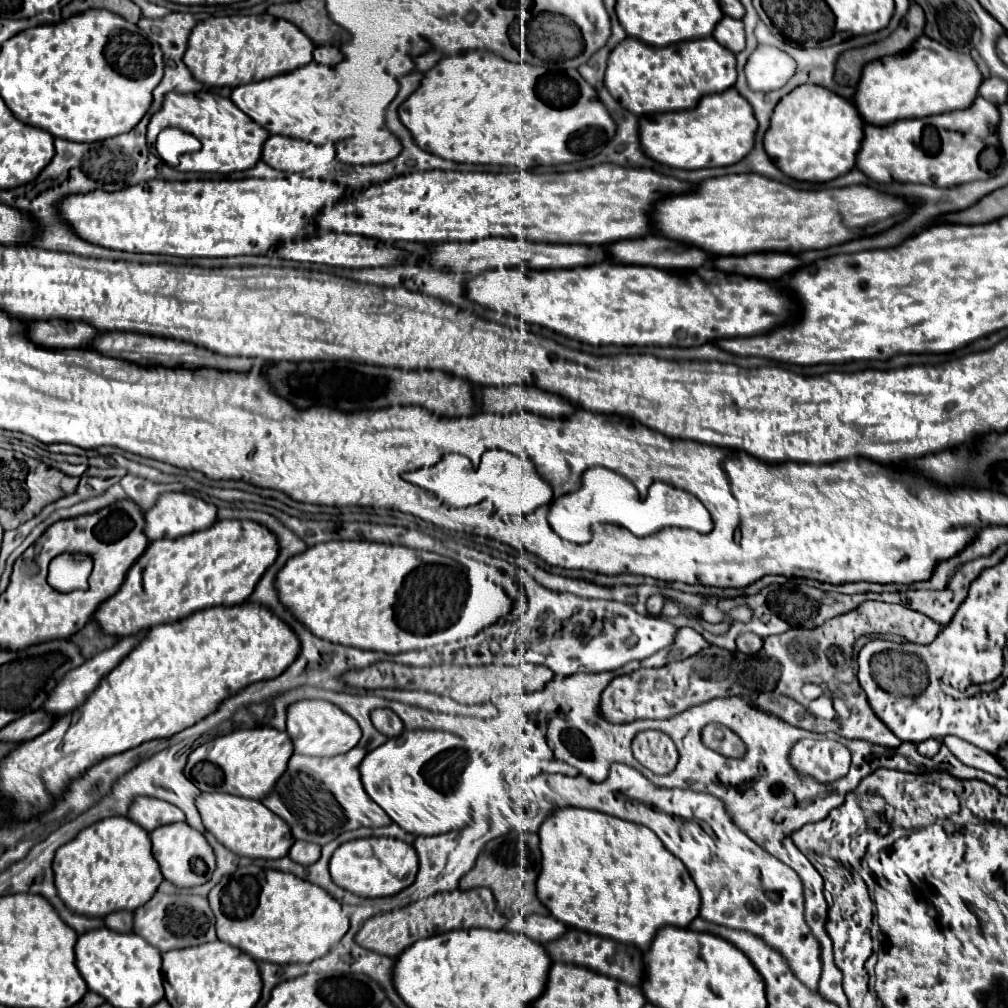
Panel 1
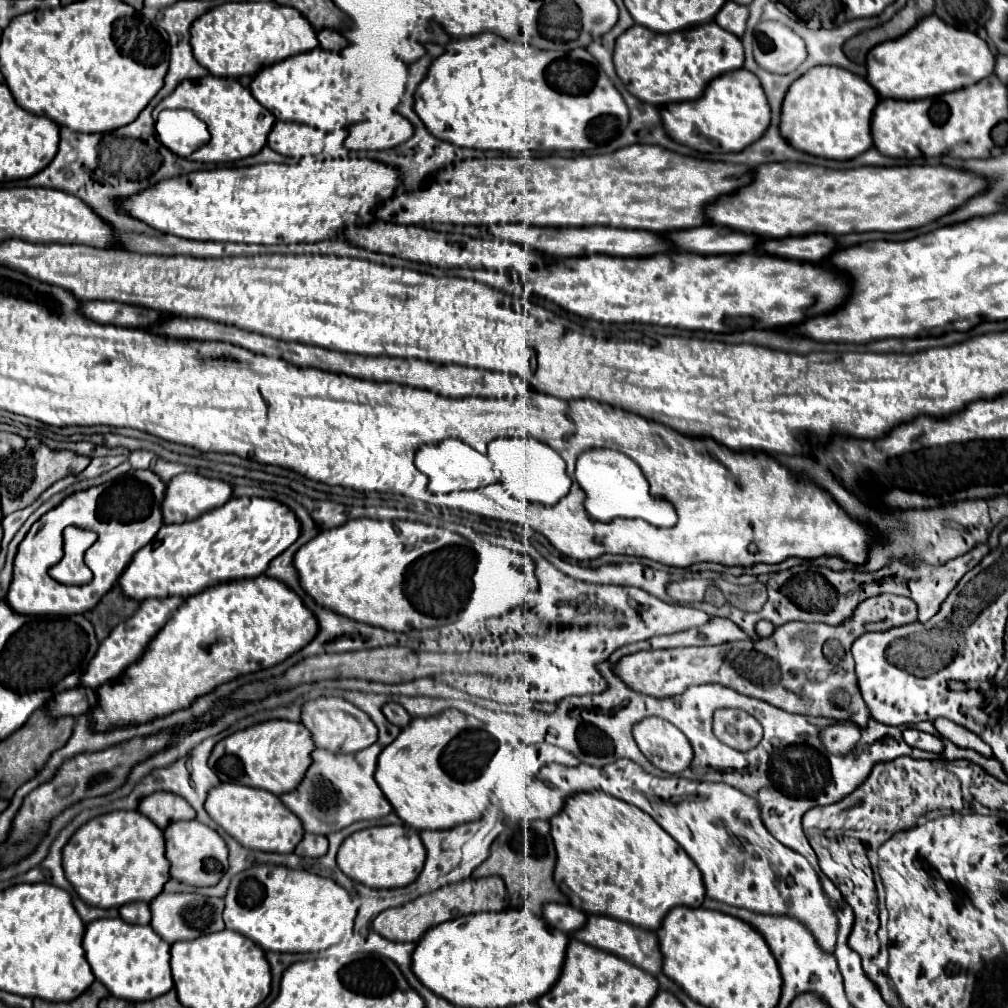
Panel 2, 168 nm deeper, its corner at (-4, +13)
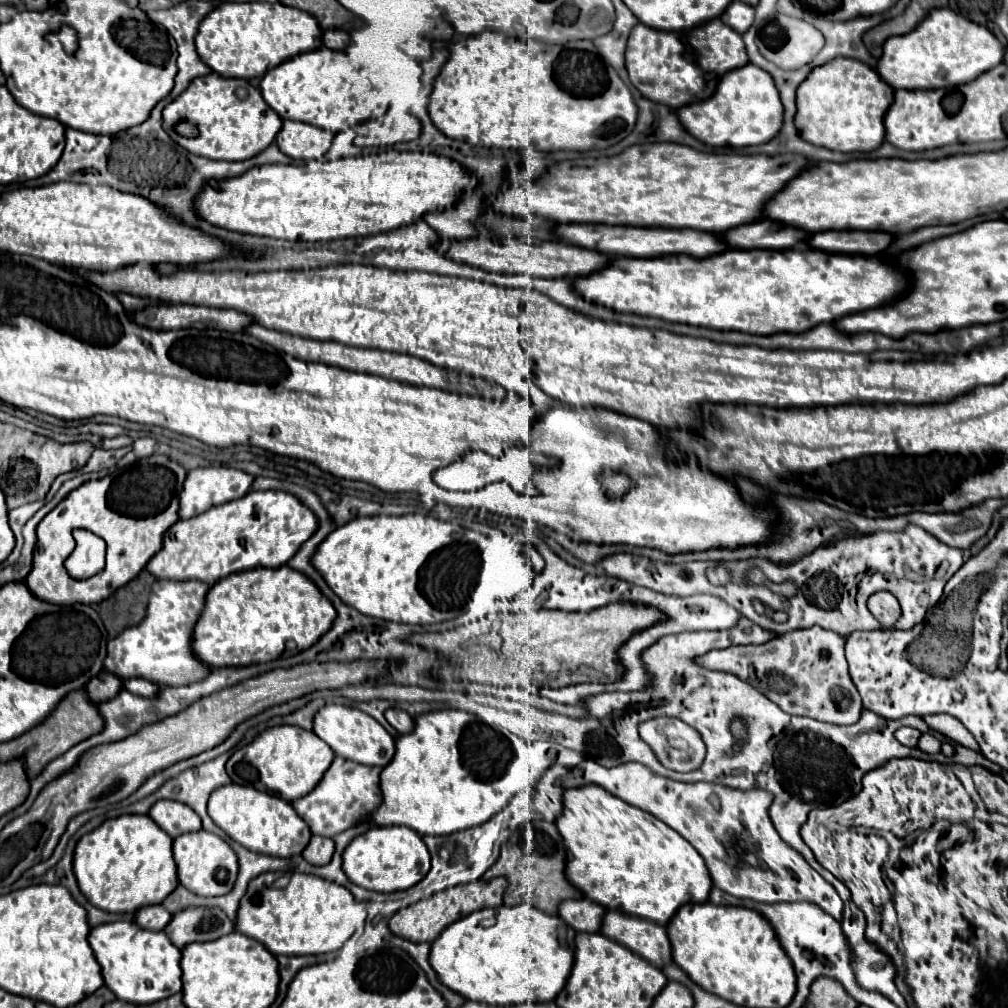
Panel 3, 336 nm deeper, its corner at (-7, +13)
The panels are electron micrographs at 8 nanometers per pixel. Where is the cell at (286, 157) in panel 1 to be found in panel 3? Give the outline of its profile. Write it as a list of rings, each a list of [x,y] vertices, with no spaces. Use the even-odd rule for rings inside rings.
[[[283,121],[275,143],[293,159],[319,159],[329,149],[331,139],[333,135],[319,127],[301,121]]]

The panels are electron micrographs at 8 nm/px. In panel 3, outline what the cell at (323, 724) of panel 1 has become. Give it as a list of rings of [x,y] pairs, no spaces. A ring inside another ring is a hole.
[[[345,705],[321,707],[313,717],[313,733],[319,739],[323,739],[333,749],[335,755],[363,763],[363,765],[385,767],[395,753],[393,737],[377,721],[371,721],[367,713],[359,713],[359,709],[345,707]]]

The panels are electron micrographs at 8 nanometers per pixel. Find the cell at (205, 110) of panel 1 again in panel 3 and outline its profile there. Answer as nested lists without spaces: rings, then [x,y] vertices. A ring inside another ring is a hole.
[[[217,73],[197,77],[191,85],[163,109],[163,129],[189,153],[219,161],[245,161],[261,153],[279,133],[281,117],[269,109],[257,87],[247,79],[225,79]],[[187,119],[197,125],[197,139],[183,139],[173,131],[175,121]]]

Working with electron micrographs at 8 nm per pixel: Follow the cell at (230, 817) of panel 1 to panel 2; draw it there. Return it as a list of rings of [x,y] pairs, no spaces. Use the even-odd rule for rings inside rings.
[[[220,783],[208,793],[204,807],[206,813],[246,849],[258,849],[268,853],[292,853],[304,837],[300,819],[280,801],[278,795],[272,795],[270,791],[244,787],[238,783]]]

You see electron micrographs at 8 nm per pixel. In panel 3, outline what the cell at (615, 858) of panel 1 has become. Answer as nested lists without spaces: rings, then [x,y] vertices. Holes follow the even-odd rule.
[[[585,785],[577,789],[567,789],[563,797],[563,813],[555,821],[565,847],[565,873],[567,879],[591,901],[603,905],[605,909],[615,909],[627,915],[643,917],[655,921],[657,925],[667,925],[675,911],[691,901],[705,903],[709,899],[709,889],[713,885],[703,857],[668,825],[655,821],[653,815],[631,807],[623,799],[611,795],[599,785]]]

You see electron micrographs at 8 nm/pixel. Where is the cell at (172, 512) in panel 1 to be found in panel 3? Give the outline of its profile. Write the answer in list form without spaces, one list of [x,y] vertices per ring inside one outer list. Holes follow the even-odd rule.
[[[205,467],[187,473],[179,495],[179,519],[191,519],[207,509],[243,497],[253,477],[229,467]]]

